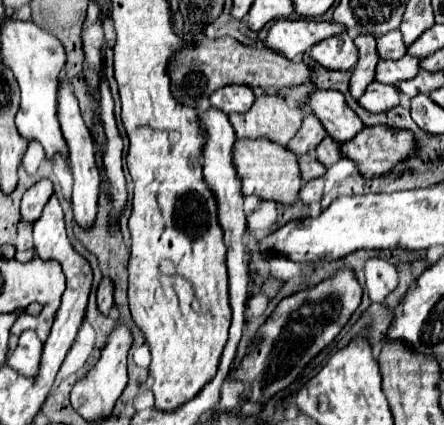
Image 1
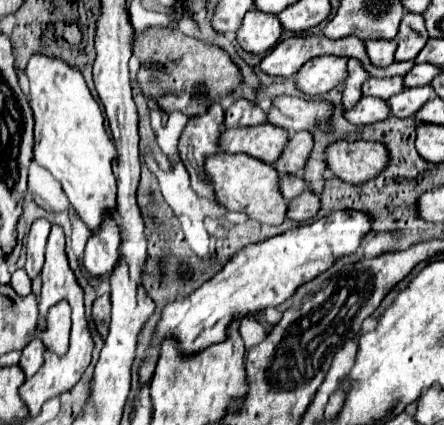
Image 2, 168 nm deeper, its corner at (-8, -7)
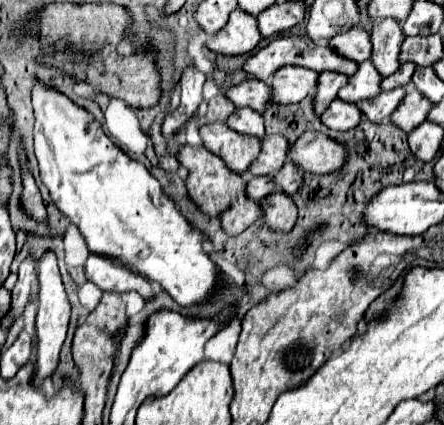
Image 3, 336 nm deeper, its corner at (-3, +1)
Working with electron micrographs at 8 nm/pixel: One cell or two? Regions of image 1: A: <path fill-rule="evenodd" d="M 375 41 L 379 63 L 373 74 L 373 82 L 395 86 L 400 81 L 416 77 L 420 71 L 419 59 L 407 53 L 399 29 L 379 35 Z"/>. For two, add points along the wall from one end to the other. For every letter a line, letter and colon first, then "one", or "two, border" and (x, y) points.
A: two, border (406, 51), (399, 58), (379, 60)

